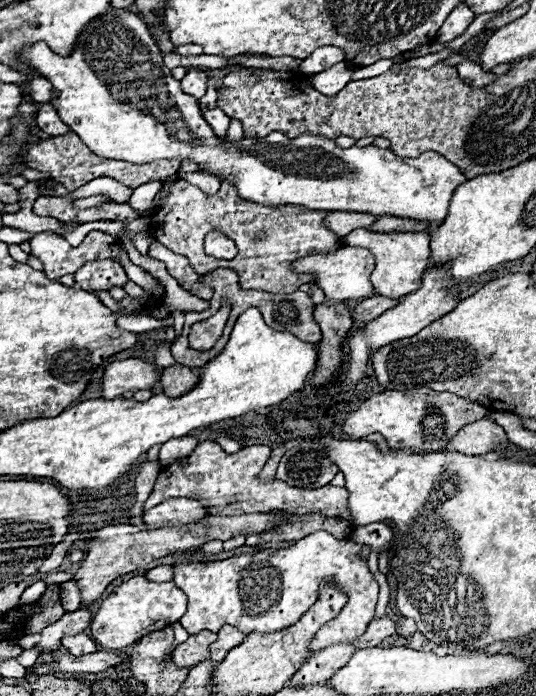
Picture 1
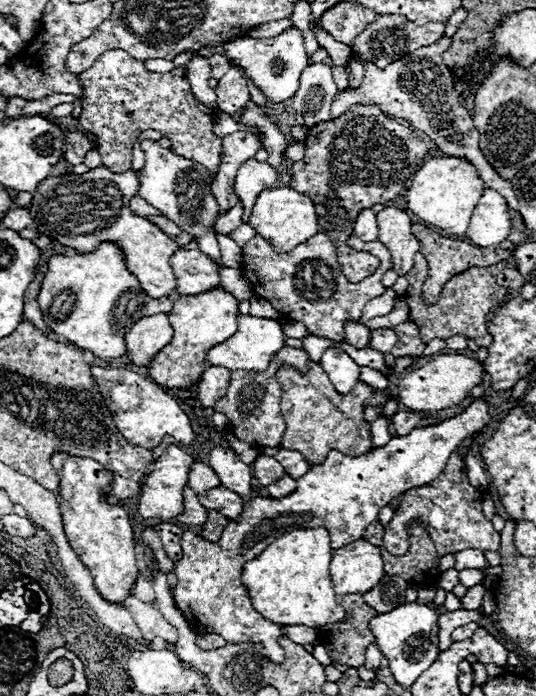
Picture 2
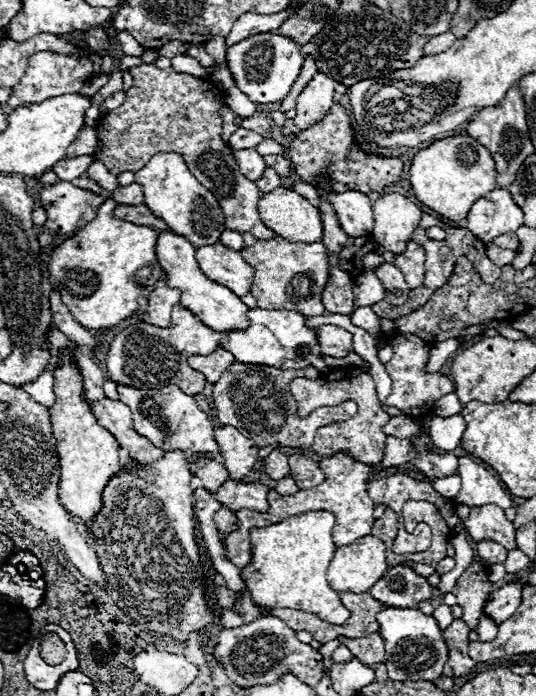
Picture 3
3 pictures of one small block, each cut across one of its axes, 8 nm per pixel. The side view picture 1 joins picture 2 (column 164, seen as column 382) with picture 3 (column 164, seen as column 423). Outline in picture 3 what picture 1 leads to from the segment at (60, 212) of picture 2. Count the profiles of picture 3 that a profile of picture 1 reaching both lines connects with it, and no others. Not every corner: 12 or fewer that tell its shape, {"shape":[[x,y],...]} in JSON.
{"shape":[[160,232],[156,258],[180,304],[216,332],[248,326],[248,306],[208,280],[196,248]]}

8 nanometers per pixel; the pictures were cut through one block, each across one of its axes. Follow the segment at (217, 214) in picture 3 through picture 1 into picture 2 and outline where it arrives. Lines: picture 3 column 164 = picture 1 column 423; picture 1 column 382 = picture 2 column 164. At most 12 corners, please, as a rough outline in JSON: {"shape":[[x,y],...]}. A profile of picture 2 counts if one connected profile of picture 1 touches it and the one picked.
{"shape":[[144,140],[138,196],[220,262],[214,174]]}

